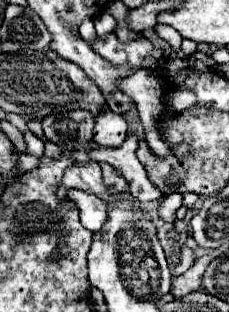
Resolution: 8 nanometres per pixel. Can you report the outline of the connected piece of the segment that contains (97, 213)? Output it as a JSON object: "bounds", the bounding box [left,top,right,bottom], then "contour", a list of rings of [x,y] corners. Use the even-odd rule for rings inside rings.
{"bounds":[68,190,108,232],"contour":[[[70,190],[68,198],[74,200],[76,206],[80,208],[82,226],[90,232],[100,232],[100,228],[104,226],[104,220],[108,220],[108,204],[98,196],[92,196],[80,190]]]}

